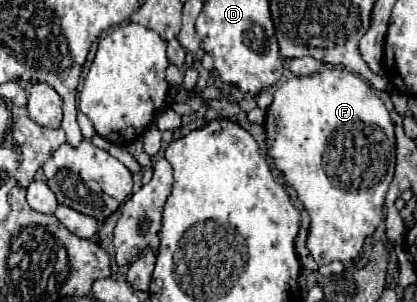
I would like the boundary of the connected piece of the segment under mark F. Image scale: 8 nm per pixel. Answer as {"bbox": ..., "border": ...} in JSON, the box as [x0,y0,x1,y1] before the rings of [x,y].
{"bbox":[265,67,395,265],"border":[[[335,67],[335,69],[325,69],[325,71],[317,71],[313,75],[307,77],[293,77],[289,81],[285,81],[273,95],[273,103],[267,109],[267,117],[265,117],[265,131],[267,131],[267,145],[269,145],[269,155],[275,161],[275,167],[283,173],[285,181],[297,191],[301,203],[305,205],[305,211],[311,217],[311,229],[309,229],[309,237],[307,237],[307,249],[311,251],[313,259],[323,265],[323,263],[331,263],[331,261],[341,261],[345,265],[349,265],[361,251],[365,237],[369,237],[377,225],[383,221],[383,201],[385,201],[385,193],[389,189],[389,183],[393,179],[393,171],[395,171],[395,125],[389,117],[389,111],[385,109],[383,101],[377,97],[377,93],[371,89],[369,81],[365,81],[361,75],[355,75],[343,67]]]}

